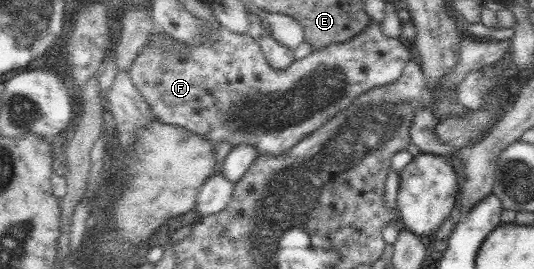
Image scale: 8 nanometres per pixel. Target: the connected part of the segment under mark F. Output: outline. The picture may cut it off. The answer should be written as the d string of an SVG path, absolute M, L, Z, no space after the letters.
M370 19L368 26L362 32L352 37L352 39L342 41L341 43L330 43L322 49L311 51L306 57L292 61L292 64L286 69L274 69L264 58L264 53L261 50L259 41L250 37L248 33L238 34L232 32L224 27L220 21L206 21L206 24L208 24L208 28L212 28L210 39L203 40L202 44L187 44L188 55L186 56L168 53L164 47L158 47L158 49L156 49L156 47L150 47L150 43L144 45L130 67L130 76L136 88L138 88L138 92L143 94L144 100L150 105L150 108L154 111L155 118L158 118L158 120L167 125L178 125L188 131L195 132L196 135L200 135L202 138L208 138L208 140L214 142L215 145L220 144L220 142L229 142L232 147L240 146L240 144L252 144L252 146L258 150L258 158L260 158L261 154L276 156L277 154L289 151L290 148L296 146L304 137L310 135L318 128L321 128L324 124L327 124L332 117L341 113L346 107L349 107L350 103L358 98L358 96L362 95L362 93L366 93L379 86L396 82L396 80L401 78L402 71L406 68L406 63L410 62L410 58L413 58L413 51L410 48L403 47L401 38L388 37L388 35L384 34L384 31L382 31L381 22L372 21Z

